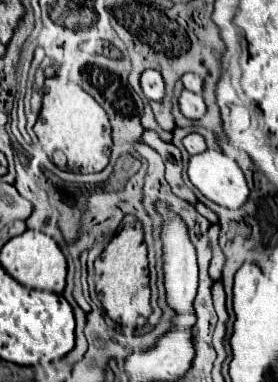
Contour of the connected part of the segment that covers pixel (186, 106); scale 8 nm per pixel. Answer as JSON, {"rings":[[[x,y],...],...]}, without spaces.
{"rings":[[[182,91],[180,95],[180,109],[188,119],[200,119],[206,115],[206,103],[202,95],[196,95],[192,91]]]}

